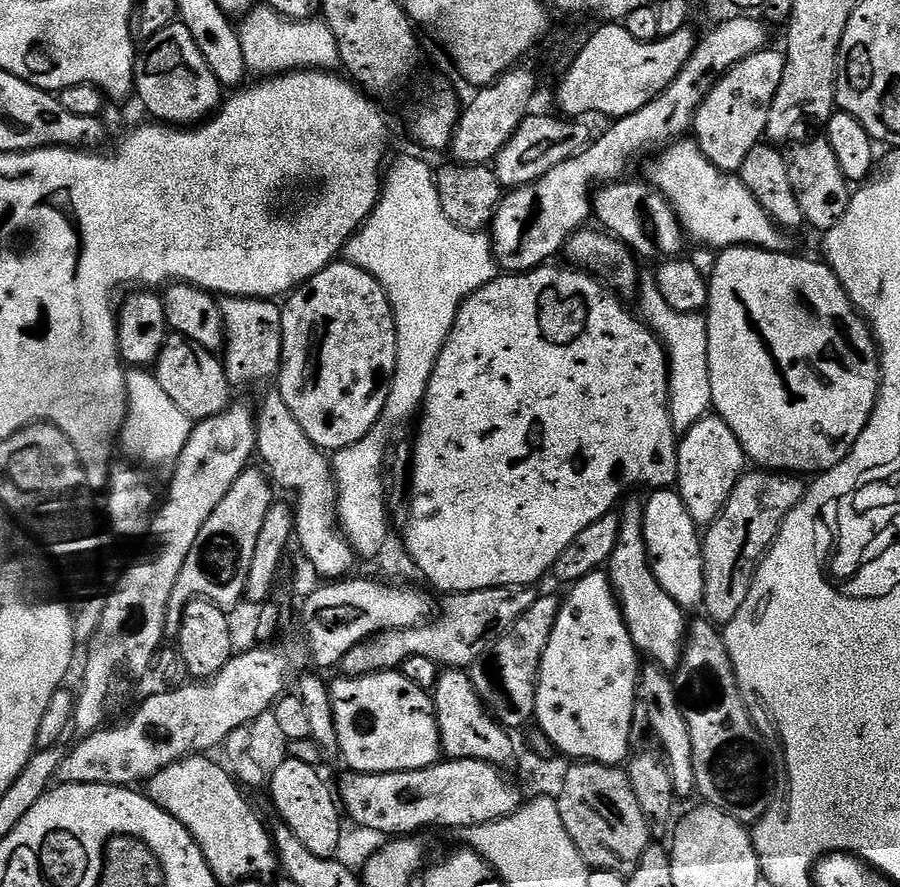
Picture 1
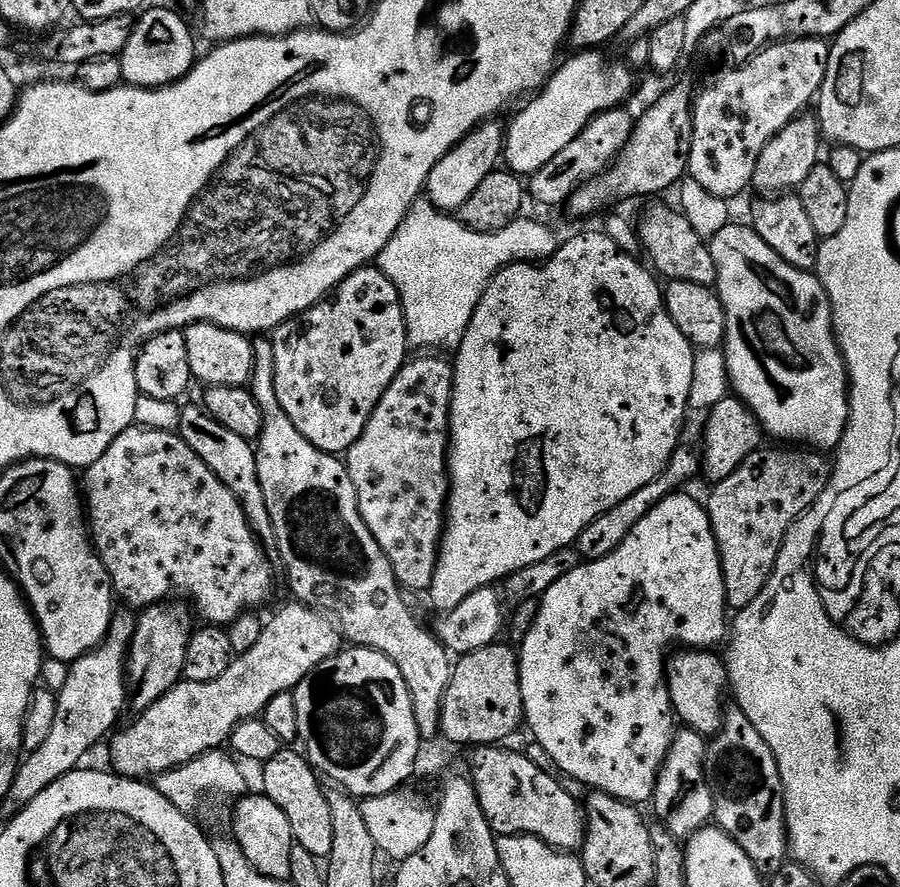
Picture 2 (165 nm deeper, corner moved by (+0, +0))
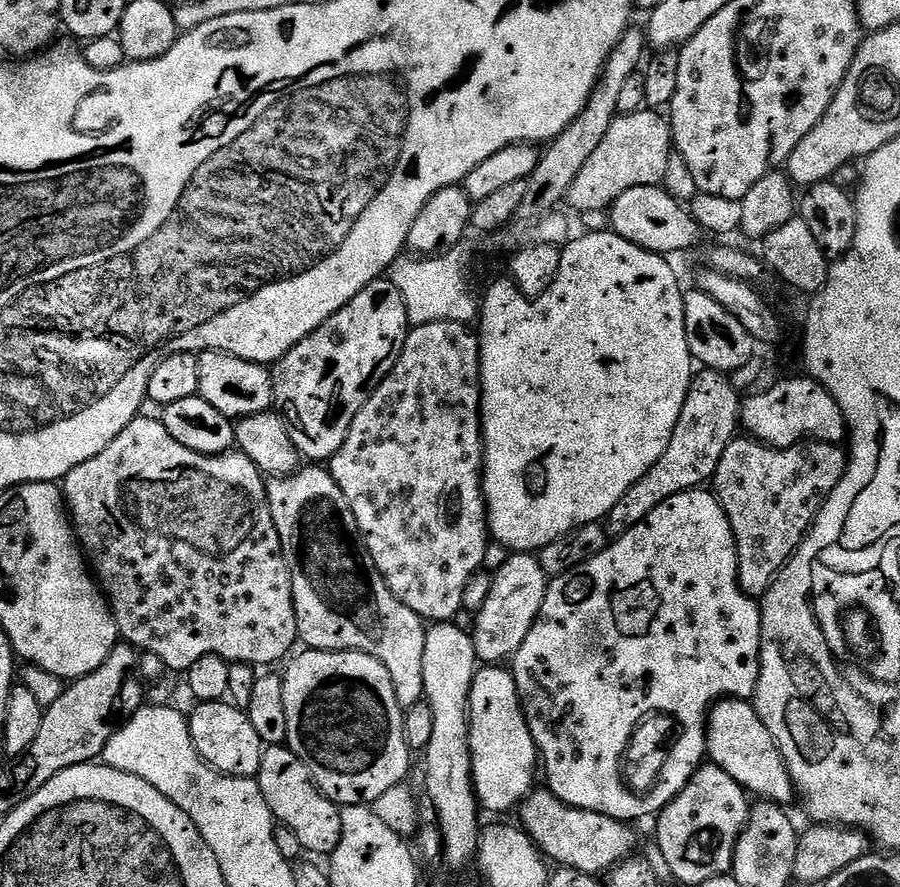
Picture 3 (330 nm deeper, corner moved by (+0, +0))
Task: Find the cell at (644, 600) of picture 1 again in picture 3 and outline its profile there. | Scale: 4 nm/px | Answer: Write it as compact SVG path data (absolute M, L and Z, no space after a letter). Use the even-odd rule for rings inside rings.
M725 698L712 705L712 711L708 713L707 759L726 770L726 774L741 784L745 792L761 801L788 806L792 796L794 800L797 795L786 762L770 730L766 730L766 722L758 718L755 703Z

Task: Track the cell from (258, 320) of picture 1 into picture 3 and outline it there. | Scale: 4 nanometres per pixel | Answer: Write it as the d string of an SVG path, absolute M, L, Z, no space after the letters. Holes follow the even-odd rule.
M304 466L300 471L291 476L277 476L267 481L268 486L268 505L270 506L270 514L274 518L274 526L278 530L278 538L282 542L282 550L286 558L286 566L290 570L290 578L292 579L292 593L294 594L294 610L296 611L296 635L299 643L305 649L315 650L317 652L365 652L374 658L378 658L378 662L382 662L382 666L386 666L386 670L390 674L390 678L394 682L394 694L398 698L401 708L407 710L410 706L414 706L420 700L424 699L424 683L422 682L422 654L426 654L426 624L421 620L418 614L414 614L414 610L410 610L410 606L406 606L402 602L398 602L398 598L394 598L394 594L386 586L386 582L382 578L382 574L374 566L374 562L368 556L363 543L360 540L360 532L356 528L354 522L354 510L350 510L350 502L346 502L346 494L342 494L342 490L338 486L338 482L334 482L331 471L324 466Z

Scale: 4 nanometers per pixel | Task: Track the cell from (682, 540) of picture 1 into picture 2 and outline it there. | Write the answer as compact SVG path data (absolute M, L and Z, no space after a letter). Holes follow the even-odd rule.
M673 494L667 496L662 502L658 502L658 506L654 506L654 510L650 510L650 514L646 514L646 518L642 518L642 522L634 526L634 530L630 530L626 542L622 542L622 546L618 546L614 554L606 554L606 558L601 560L581 562L577 568L570 570L570 574L566 574L566 578L554 582L554 586L550 586L550 590L546 590L546 594L540 597L538 601L540 609L537 610L536 617L533 618L532 625L524 636L524 641L518 644L524 719L526 728L532 731L532 736L540 743L541 750L570 779L585 784L588 790L605 792L614 798L637 806L644 806L647 800L649 803L655 797L656 779L672 745L674 716L668 683L664 677L664 665L670 649L673 646L687 645L692 650L712 650L717 647L715 644L723 645L730 632L729 617L724 617L724 612L729 611L726 586L722 578L720 555L707 507L701 501L699 504L694 497L684 495Z

